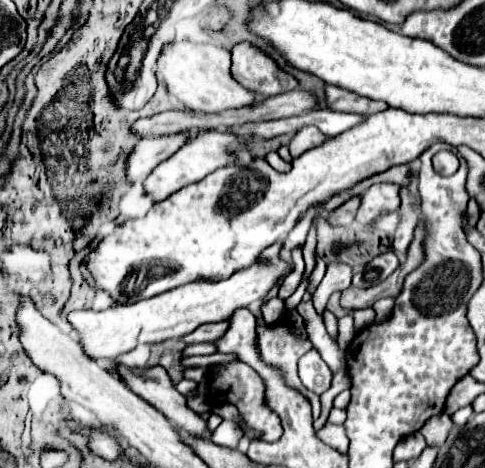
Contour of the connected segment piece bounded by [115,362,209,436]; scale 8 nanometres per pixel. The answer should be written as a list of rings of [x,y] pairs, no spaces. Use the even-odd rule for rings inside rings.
[[[119,362],[115,370],[117,370],[117,374],[121,376],[121,380],[123,380],[137,396],[141,396],[145,402],[149,402],[149,404],[155,406],[157,410],[161,410],[161,414],[165,414],[165,418],[171,420],[179,430],[185,430],[185,432],[197,434],[197,436],[209,436],[209,434],[207,434],[207,422],[201,420],[199,414],[195,414],[193,410],[187,408],[185,396],[175,390],[175,386],[171,384],[171,380],[169,380],[165,368],[161,368],[161,366],[143,368],[143,370],[139,370],[139,374],[137,374],[135,368],[129,368],[129,366],[125,366],[125,364]]]

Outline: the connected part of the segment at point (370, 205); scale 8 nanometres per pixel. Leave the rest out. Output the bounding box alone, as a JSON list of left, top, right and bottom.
[357,182,401,224]

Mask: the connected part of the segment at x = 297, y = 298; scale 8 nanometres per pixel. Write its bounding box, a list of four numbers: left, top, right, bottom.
[285,279,309,310]

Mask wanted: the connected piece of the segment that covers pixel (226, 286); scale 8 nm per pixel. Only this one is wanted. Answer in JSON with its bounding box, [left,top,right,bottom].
[67,262,291,362]

